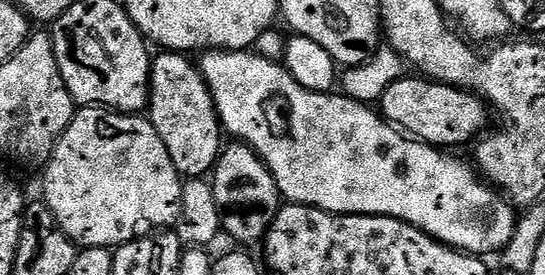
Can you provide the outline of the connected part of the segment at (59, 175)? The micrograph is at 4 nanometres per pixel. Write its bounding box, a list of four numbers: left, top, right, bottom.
[43,107,183,251]

